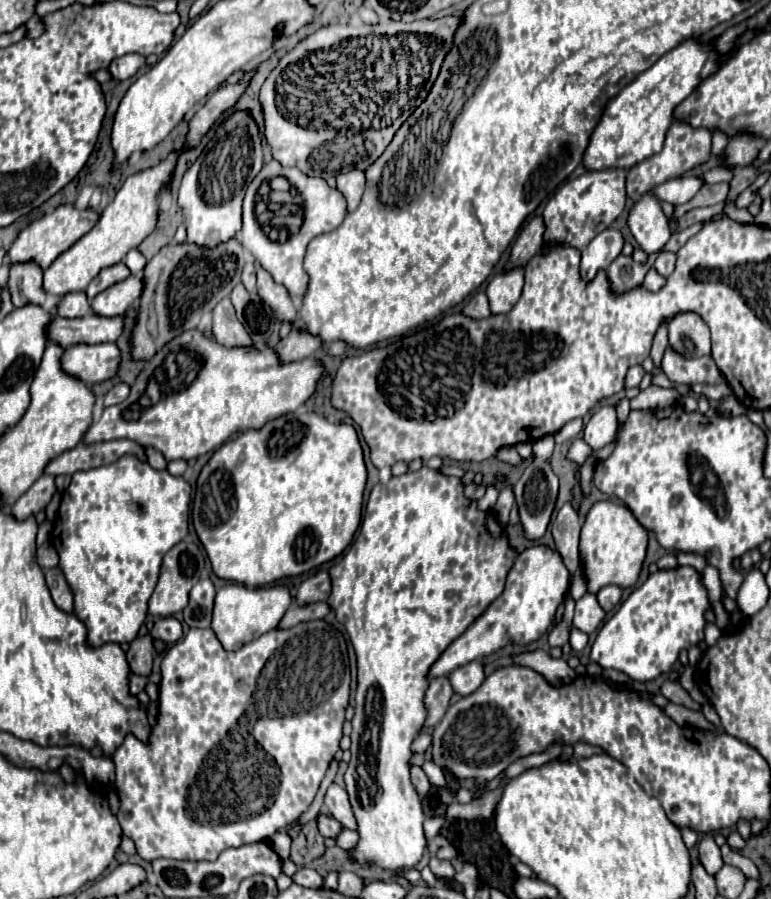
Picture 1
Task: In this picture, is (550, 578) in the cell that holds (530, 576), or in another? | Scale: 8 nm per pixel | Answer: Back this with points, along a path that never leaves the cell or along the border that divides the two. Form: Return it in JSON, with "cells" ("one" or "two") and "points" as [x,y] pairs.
{"cells":"one","points":[[542,572]]}

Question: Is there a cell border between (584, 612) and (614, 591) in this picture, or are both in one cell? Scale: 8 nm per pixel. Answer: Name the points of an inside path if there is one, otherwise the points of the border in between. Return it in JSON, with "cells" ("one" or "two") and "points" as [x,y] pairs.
{"cells":"two","points":[[596,595],[596,598],[598,599],[598,604],[600,604],[602,610],[604,610],[604,612],[607,615]]}

